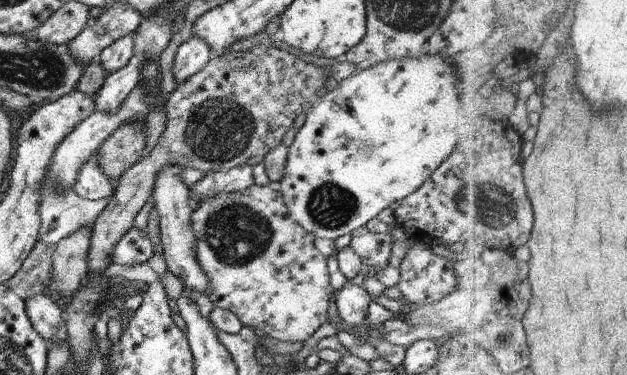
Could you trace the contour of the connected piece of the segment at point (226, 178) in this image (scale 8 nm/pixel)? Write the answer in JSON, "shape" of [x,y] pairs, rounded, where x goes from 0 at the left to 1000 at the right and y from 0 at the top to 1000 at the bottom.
{"shape":[[[383,440],[367,453],[332,456],[325,475],[301,496],[301,549],[308,560],[322,525],[335,525],[351,509],[359,515],[381,509],[402,491],[399,440]]]}

